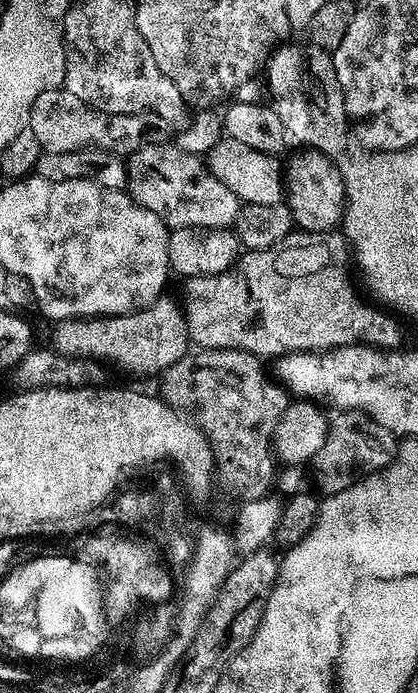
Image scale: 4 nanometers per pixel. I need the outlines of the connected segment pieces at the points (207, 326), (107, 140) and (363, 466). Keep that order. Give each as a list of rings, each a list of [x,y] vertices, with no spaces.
[[[293,230],[282,242],[274,242],[274,246],[257,252],[245,251],[227,272],[187,277],[183,281],[182,307],[191,343],[200,348],[242,350],[261,358],[279,358],[287,352],[318,352],[359,343],[399,349],[399,326],[391,320],[391,315],[382,310],[378,312],[360,300],[348,273],[348,264],[350,268],[350,249],[343,231]]]
[[[63,87],[51,88],[38,94],[32,107],[30,125],[41,149],[54,154],[73,152],[79,148],[116,150],[123,140],[124,152],[129,154],[136,152],[145,144],[167,144],[174,135],[174,125],[156,112],[139,112],[133,116],[111,116],[90,107],[86,102],[82,102],[82,98],[74,98],[74,94],[65,92]]]
[[[340,410],[329,419],[326,442],[322,442],[322,450],[318,450],[318,454],[310,462],[310,469],[316,475],[316,484],[324,491],[323,495],[333,496],[346,490],[357,480],[383,470],[392,462],[397,447],[397,437],[386,430],[386,426],[378,426],[378,422],[362,412]]]

